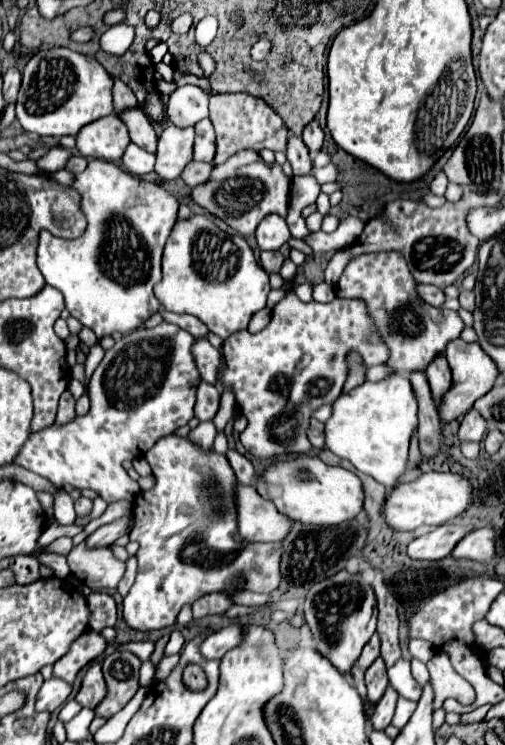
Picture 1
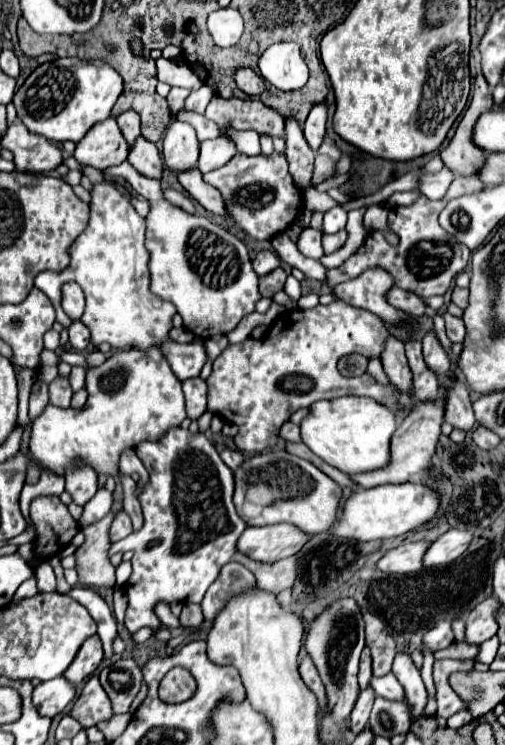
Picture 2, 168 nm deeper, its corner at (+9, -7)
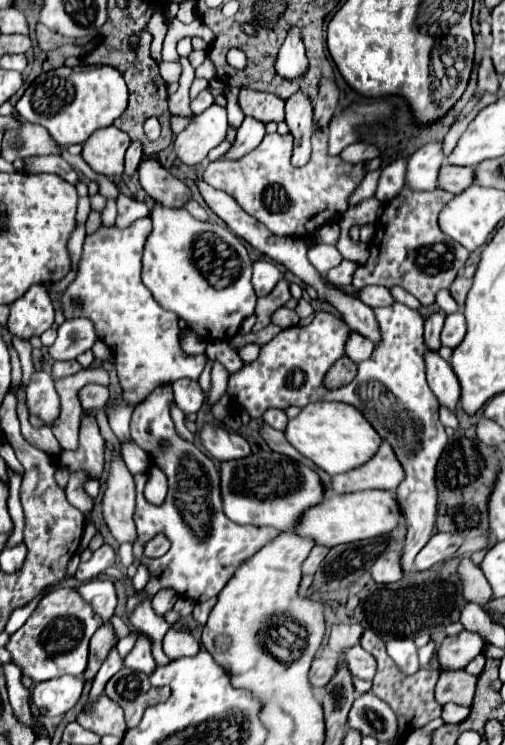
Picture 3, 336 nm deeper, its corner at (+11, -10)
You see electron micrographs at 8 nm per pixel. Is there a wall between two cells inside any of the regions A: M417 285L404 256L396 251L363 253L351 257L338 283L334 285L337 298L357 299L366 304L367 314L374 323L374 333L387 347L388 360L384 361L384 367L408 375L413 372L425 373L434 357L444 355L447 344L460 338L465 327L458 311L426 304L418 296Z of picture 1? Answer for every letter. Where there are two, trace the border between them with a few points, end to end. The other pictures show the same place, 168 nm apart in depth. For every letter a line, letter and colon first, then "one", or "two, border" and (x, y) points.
A: one

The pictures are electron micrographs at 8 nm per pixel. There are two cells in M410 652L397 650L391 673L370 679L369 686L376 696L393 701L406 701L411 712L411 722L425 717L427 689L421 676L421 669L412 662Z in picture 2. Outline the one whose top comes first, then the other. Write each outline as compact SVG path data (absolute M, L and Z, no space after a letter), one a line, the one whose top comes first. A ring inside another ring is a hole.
M397 650L393 659L391 672L402 685L405 692L404 701L410 708L411 722L425 717L424 708L427 703L427 689L421 676L421 669L412 662L410 652Z
M392 672L380 678L370 679L369 686L371 690L374 690L376 696L393 701L404 701L405 692Z

